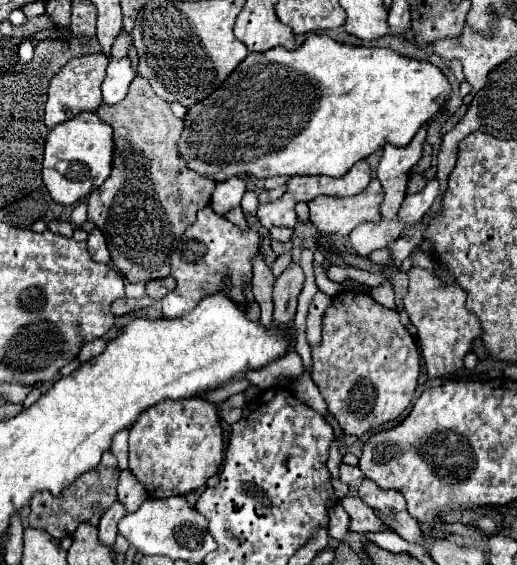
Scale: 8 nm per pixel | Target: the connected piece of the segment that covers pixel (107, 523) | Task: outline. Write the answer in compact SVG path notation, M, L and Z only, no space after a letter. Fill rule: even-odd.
M114 502L114 504L104 512L104 516L102 516L100 524L98 524L100 540L102 540L104 544L108 544L108 546L114 544L116 534L118 534L118 528L116 528L116 526L118 526L120 518L124 518L124 516L126 516L126 508L124 508L122 502Z

